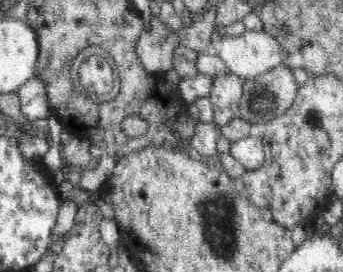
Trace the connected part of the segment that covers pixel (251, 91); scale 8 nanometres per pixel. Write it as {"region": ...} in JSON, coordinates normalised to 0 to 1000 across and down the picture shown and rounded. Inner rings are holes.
{"region":[[[825,232],[741,294],[711,294],[691,434],[735,456],[784,452],[851,390],[863,324],[845,246]]]}

